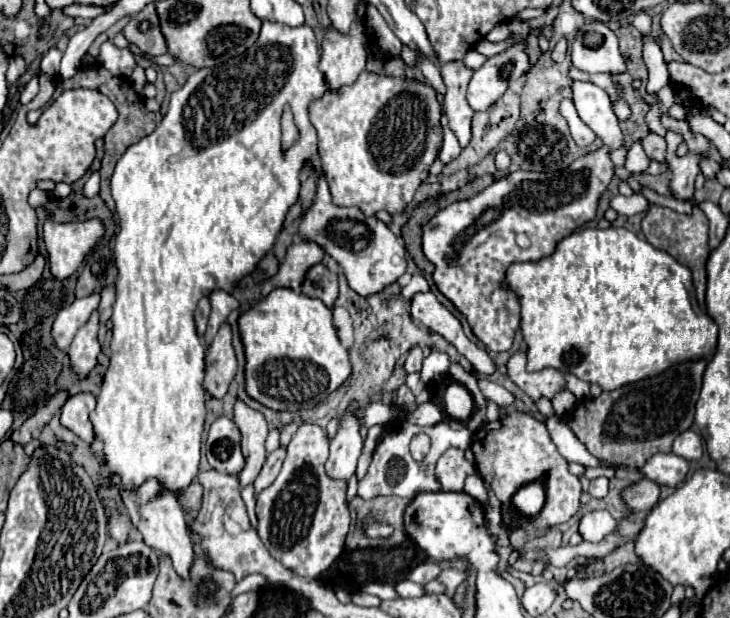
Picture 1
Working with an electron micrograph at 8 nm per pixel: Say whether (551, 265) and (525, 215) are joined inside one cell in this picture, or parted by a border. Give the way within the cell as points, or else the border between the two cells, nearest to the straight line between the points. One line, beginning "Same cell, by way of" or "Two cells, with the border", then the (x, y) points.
Two cells, with the border (508, 268), (515, 263), (536, 262), (540, 258), (551, 256), (555, 252), (557, 245), (577, 229)

